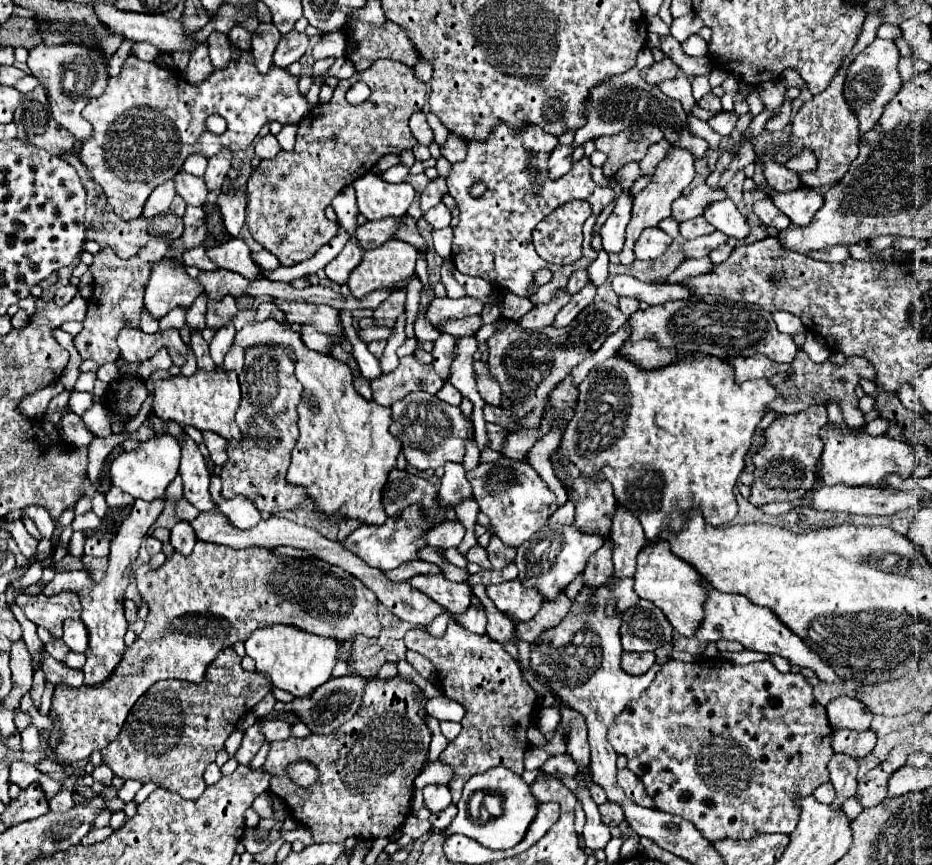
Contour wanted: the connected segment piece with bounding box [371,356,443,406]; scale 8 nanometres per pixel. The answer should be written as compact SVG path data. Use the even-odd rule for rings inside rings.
M413 356L401 358L399 366L391 374L381 374L371 382L373 400L377 400L377 404L381 406L391 406L399 398L415 390L437 394L441 386L443 380L433 372L433 366L425 366Z

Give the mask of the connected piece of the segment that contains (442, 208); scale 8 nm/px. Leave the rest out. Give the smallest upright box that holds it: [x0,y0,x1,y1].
[423,202,451,230]

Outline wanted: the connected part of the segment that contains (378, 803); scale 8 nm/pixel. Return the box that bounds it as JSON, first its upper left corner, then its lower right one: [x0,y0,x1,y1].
[263,676,431,844]

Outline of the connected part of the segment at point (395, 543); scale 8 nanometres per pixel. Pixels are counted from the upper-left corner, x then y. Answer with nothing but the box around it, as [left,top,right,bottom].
[343,506,445,572]

